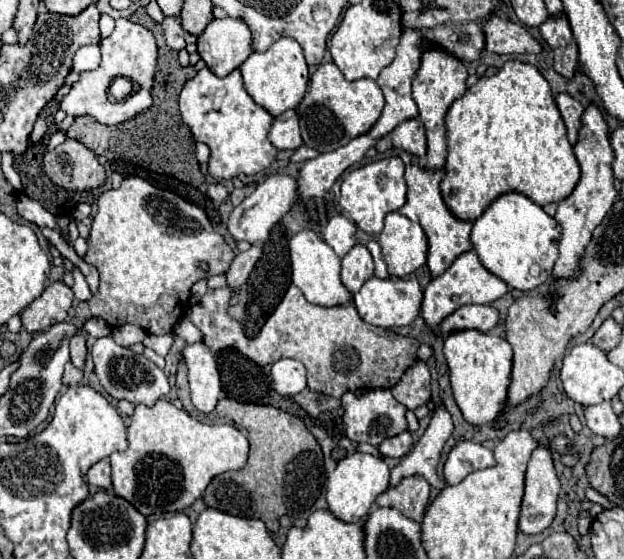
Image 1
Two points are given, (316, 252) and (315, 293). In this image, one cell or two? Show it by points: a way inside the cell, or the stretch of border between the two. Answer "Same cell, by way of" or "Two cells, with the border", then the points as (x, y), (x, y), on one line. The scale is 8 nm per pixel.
Same cell, by way of (317, 272)

